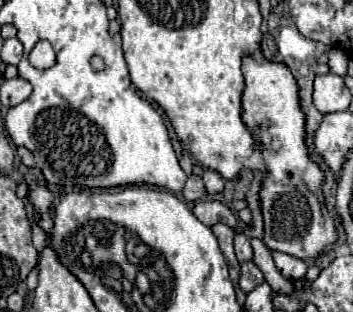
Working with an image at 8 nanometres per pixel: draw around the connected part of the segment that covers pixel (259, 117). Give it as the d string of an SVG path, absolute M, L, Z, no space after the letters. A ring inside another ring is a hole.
M252 56L244 58L242 64L242 72L246 78L246 90L244 90L244 122L250 128L260 128L260 138L264 142L264 160L268 166L268 178L262 186L260 198L262 198L262 216L264 216L264 244L272 250L296 256L304 262L308 260L316 260L316 256L320 256L326 246L330 246L336 240L336 228L334 228L334 220L328 214L326 206L324 206L324 198L322 192L316 190L312 192L310 188L322 188L322 180L324 180L324 172L318 168L318 164L314 164L308 156L306 150L306 142L304 142L304 112L300 110L300 100L298 100L298 84L290 72L288 66L284 64L276 64L276 62L262 62L258 64ZM272 140L280 140L280 148L274 150L270 146Z

